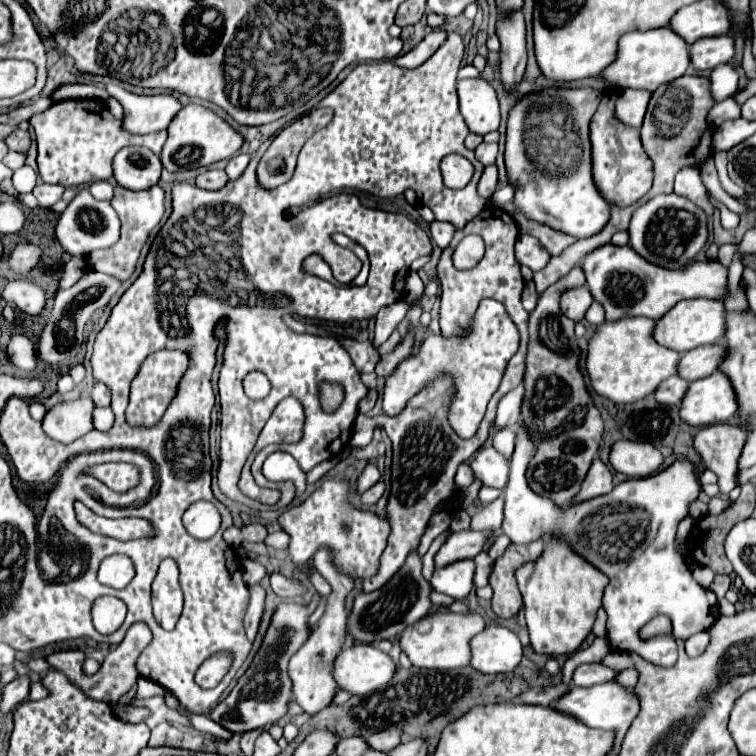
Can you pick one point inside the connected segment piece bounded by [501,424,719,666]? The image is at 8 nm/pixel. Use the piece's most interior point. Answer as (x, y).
(629, 534)

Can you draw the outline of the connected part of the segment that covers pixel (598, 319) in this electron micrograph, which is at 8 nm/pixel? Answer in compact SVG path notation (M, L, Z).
M593 302L591 308L587 310L587 316L585 316L591 324L595 326L601 326L605 322L605 312L603 312L603 306L599 302Z

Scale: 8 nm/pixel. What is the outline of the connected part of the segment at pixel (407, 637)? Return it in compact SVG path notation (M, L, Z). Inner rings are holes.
M433 612L425 616L423 620L411 624L399 638L401 648L407 652L413 666L419 668L433 668L433 670L451 670L451 668L463 668L471 662L471 638L485 630L485 620L479 612Z

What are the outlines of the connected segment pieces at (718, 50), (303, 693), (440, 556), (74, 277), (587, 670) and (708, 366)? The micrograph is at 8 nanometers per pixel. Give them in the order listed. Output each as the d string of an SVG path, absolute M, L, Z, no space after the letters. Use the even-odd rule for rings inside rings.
M729 34L703 38L691 46L691 64L697 70L713 70L721 64L727 64L733 56L735 56L735 38Z
M323 548L315 554L313 558L313 566L315 570L331 584L333 592L327 600L327 610L323 614L323 618L319 620L317 628L313 630L313 634L309 636L309 640L303 644L303 648L299 648L299 652L291 658L289 662L289 676L293 680L293 698L297 700L297 704L309 714L315 716L317 712L325 710L327 706L331 706L335 692L337 692L337 682L333 678L333 666L335 666L335 658L337 654L343 650L343 644L347 640L347 610L345 610L345 596L353 590L353 580L349 576L343 576L331 562L329 552Z
M463 530L457 534L451 534L447 538L447 544L443 544L435 556L435 566L447 566L451 562L457 562L459 558L475 558L481 550L485 550L495 538L493 530Z
M71 258L65 266L63 266L63 274L61 274L61 282L59 288L69 288L73 286L87 270L87 260L85 258Z
M595 662L595 664L581 664L577 666L577 670L573 672L573 684L575 686L595 686L595 684L603 684L603 682L611 682L619 676L617 670Z
M711 344L703 348L695 348L687 352L679 362L679 376L695 382L699 378L711 376L719 370L723 360L727 358L727 346L725 344Z

